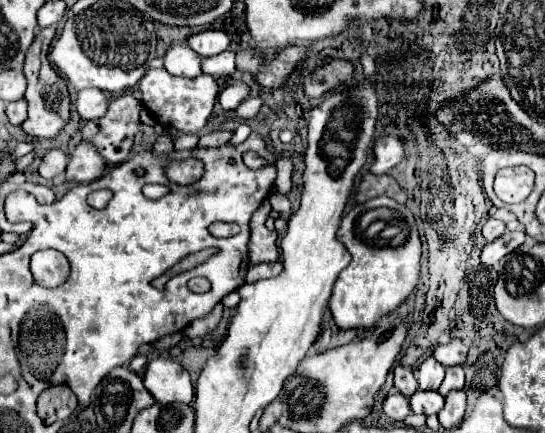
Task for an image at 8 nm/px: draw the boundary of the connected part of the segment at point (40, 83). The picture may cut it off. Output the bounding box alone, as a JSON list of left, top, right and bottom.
[21,28,71,138]

